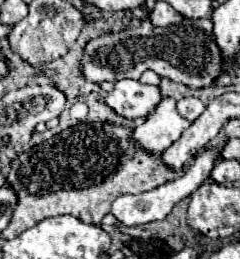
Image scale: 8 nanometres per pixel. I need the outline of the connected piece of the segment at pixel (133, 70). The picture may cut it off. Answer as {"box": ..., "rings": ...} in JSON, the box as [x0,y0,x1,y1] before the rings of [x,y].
{"box":[82,19,222,89],"rings":[[[144,19],[136,29],[128,27],[116,35],[100,35],[86,45],[82,55],[84,77],[94,83],[118,81],[124,77],[140,79],[146,69],[152,69],[160,77],[168,77],[192,89],[202,89],[212,85],[212,81],[222,73],[220,65],[222,55],[218,53],[218,45],[214,45],[210,19],[184,19],[170,27],[154,27],[148,19]]]}

